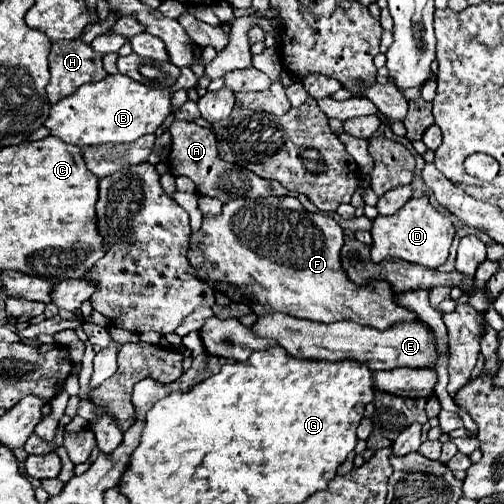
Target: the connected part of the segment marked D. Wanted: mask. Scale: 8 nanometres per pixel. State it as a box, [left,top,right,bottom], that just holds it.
[371,197,455,269]

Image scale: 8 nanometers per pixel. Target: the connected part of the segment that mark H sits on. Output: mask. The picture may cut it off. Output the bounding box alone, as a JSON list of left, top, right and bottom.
[47,39,107,105]

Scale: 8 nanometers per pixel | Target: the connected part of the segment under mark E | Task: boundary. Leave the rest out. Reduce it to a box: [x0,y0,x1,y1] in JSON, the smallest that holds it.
[253,313,439,371]

